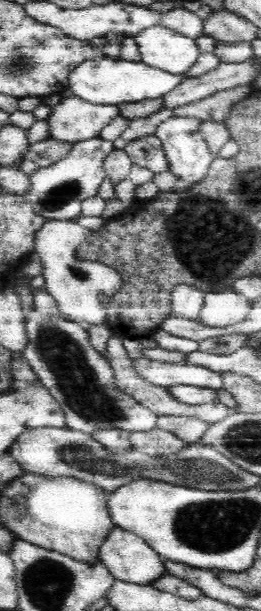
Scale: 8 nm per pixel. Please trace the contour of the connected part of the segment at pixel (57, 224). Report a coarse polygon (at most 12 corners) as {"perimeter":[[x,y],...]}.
{"perimeter":[[47,220],[33,251],[61,313],[107,324],[117,275],[74,257],[90,229]]}

